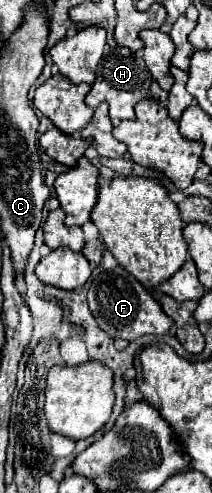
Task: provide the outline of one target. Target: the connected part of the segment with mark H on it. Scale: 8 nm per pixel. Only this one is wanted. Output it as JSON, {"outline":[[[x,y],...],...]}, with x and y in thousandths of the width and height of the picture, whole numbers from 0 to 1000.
{"outline":[[[528,97],[481,126],[462,130],[453,142],[453,166],[434,170],[425,187],[406,191],[406,211],[425,219],[453,219],[472,207],[509,207],[519,215],[519,239],[538,252],[632,239],[632,215],[642,207],[660,207],[670,199],[708,195],[708,170],[717,170],[717,154],[670,122],[670,114],[632,110],[604,97]]]}

